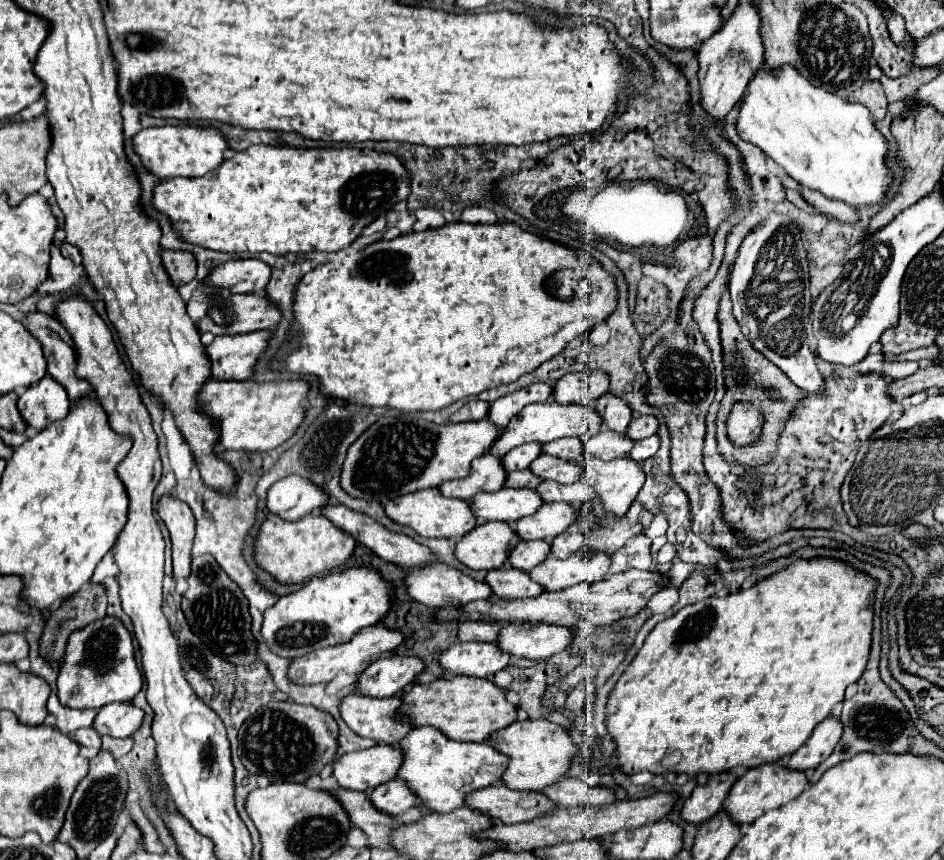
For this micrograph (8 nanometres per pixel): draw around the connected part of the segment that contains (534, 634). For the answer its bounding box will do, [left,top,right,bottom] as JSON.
[495,624,573,660]

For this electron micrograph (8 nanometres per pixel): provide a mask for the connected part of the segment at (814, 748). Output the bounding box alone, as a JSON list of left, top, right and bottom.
[785,718,841,772]

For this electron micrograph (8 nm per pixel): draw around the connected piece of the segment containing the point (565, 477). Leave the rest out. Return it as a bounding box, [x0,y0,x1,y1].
[529,454,581,484]

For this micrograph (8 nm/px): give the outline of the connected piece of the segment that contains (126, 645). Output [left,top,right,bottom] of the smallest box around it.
[57,616,143,710]

